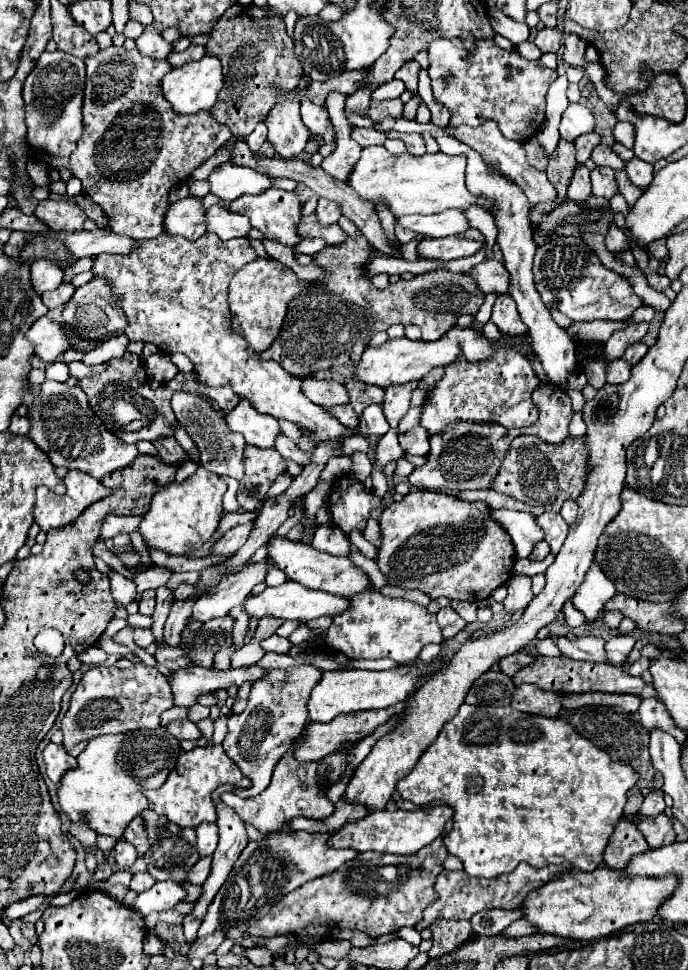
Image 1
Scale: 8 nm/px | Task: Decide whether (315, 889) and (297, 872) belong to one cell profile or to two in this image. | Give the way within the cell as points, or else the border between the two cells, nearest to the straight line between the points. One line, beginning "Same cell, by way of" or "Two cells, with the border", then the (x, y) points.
Two cells, with the border (275, 906), (284, 896), (296, 891), (300, 886), (310, 882), (310, 880), (315, 880), (320, 876), (335, 872), (346, 864)

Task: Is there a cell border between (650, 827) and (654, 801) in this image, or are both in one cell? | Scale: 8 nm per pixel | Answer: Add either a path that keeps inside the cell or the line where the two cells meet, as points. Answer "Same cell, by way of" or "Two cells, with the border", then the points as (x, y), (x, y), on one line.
Two cells, with the border (637, 825), (637, 823), (639, 823), (639, 821), (643, 820), (644, 818), (651, 818), (654, 816), (659, 816), (660, 814), (664, 813)

